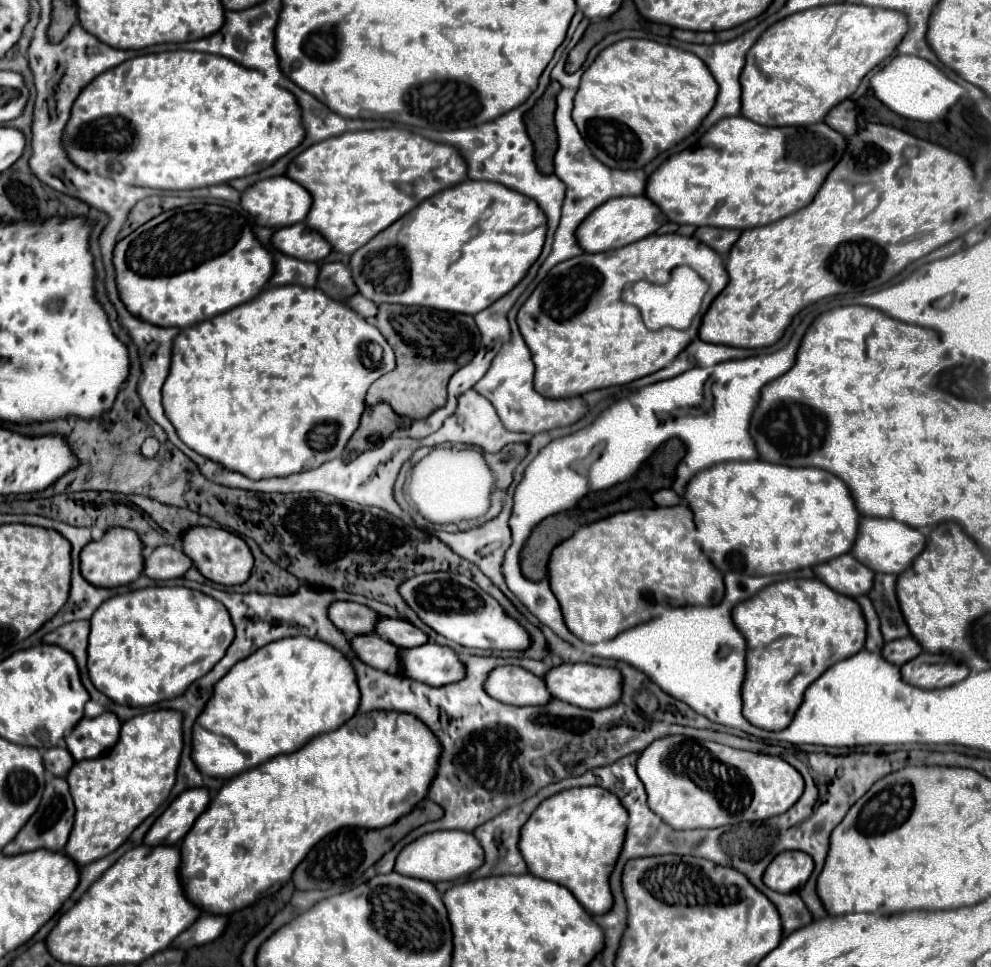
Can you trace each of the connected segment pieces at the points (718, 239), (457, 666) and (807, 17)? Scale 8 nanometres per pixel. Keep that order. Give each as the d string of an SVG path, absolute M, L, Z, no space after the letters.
M696 228L694 238L698 238L700 242L708 244L712 250L716 250L720 256L726 256L732 248L732 244L738 240L740 230L732 230L732 228Z
M422 644L400 650L400 674L408 680L418 680L428 686L444 686L464 676L464 666L458 654L440 644Z
M858 4L816 6L778 20L748 52L740 76L742 116L762 126L822 122L832 106L854 94L860 80L896 50L906 32L904 14Z

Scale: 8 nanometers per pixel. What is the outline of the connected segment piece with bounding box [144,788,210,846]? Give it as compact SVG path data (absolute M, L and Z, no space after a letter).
M190 788L184 790L162 816L156 818L148 834L144 836L144 844L148 846L174 846L178 844L186 832L192 828L194 820L206 810L210 794L206 788Z

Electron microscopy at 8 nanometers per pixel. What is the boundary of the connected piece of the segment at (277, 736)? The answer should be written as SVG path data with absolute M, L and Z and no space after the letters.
M306 636L270 642L252 656L234 664L232 670L216 682L208 706L204 706L204 712L196 718L192 728L192 760L204 776L232 778L278 754L296 752L314 736L340 728L356 714L358 702L360 692L356 686L356 674L342 652L334 650L326 642Z

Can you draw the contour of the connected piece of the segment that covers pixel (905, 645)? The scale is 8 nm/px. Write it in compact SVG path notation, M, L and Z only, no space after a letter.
M908 636L908 640L892 640L892 642L886 642L886 644L882 646L880 656L882 656L884 660L888 660L890 664L902 666L902 664L906 664L908 660L912 660L914 656L918 656L920 652L922 652L920 644L918 644L912 636Z

